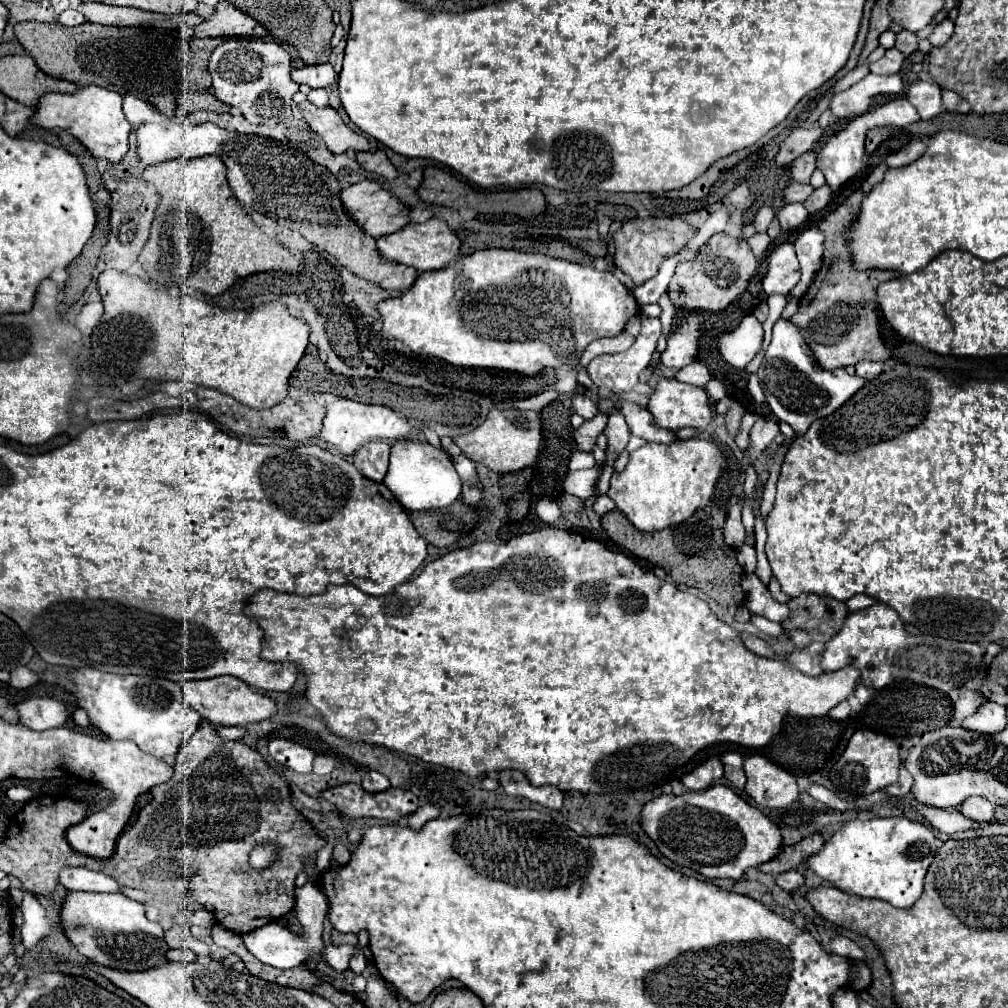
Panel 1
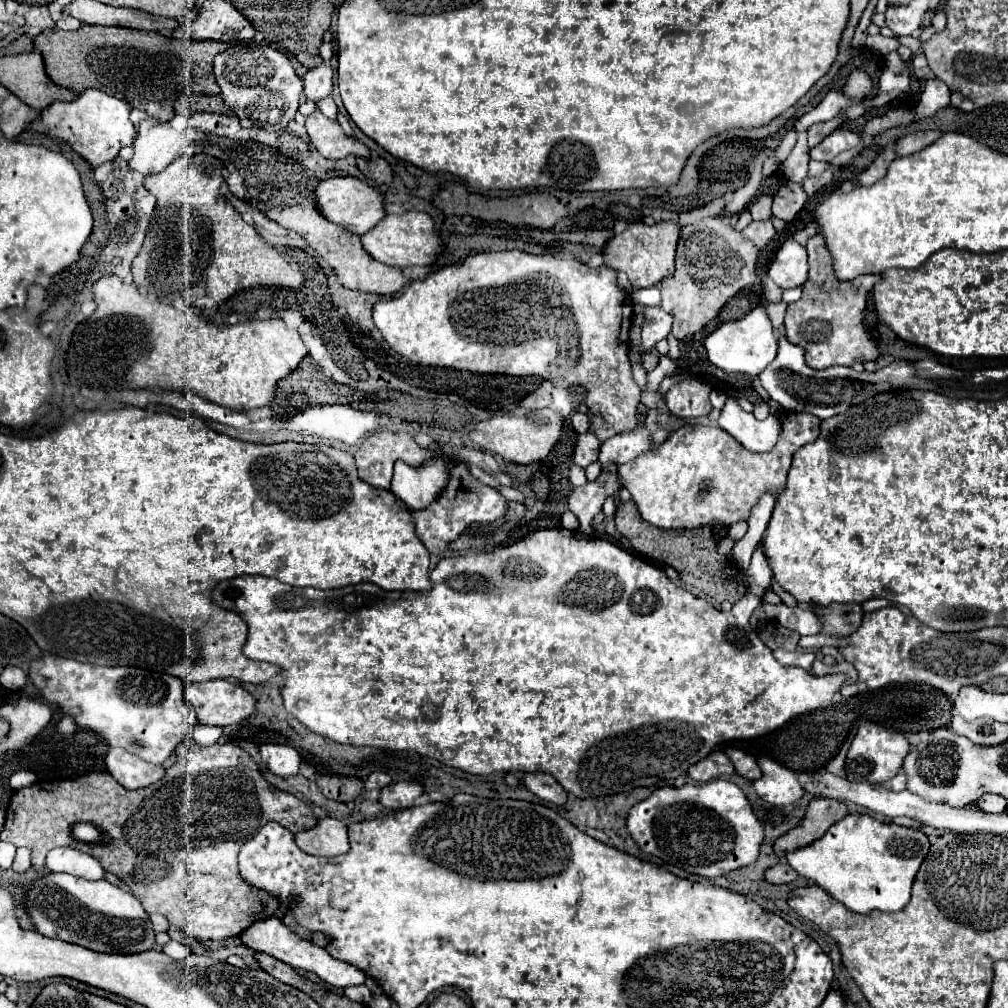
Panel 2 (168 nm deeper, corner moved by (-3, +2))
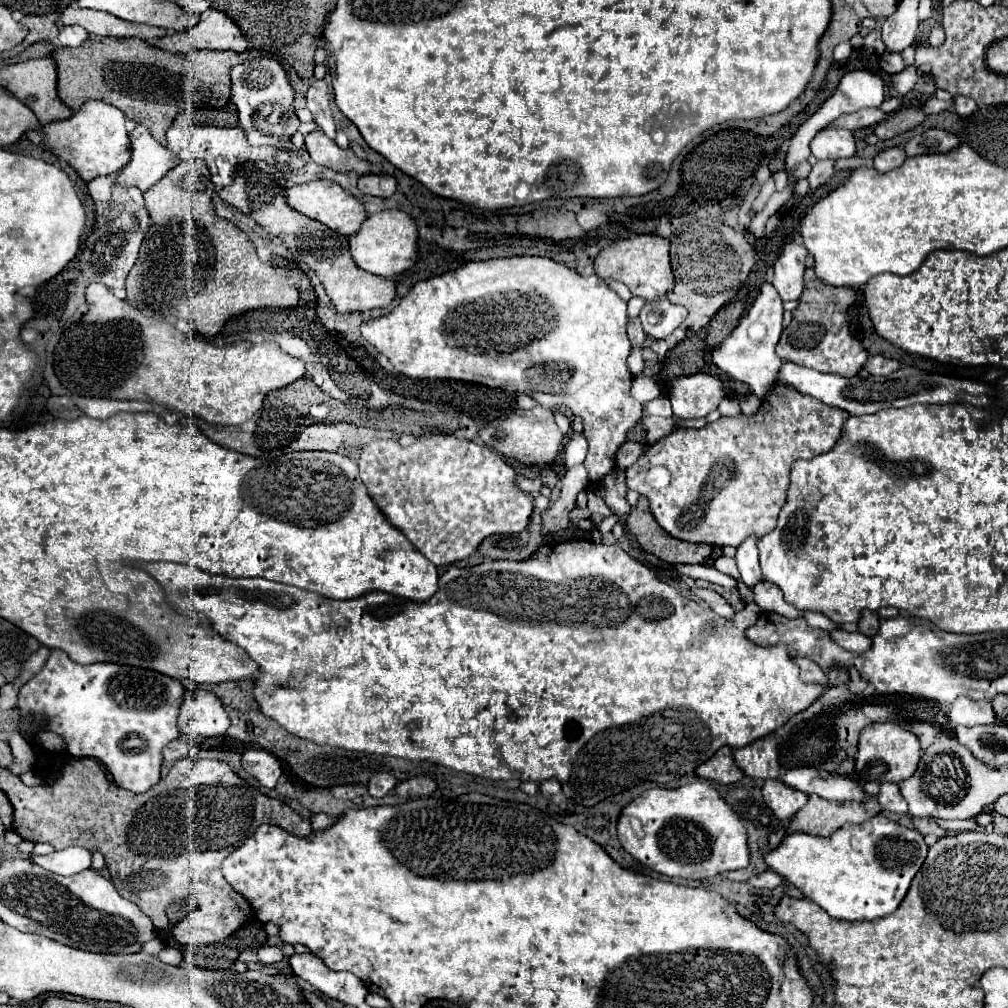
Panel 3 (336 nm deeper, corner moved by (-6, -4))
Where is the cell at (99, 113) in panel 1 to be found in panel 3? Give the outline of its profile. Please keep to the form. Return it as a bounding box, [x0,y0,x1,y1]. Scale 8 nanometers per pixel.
[43,100,131,182]

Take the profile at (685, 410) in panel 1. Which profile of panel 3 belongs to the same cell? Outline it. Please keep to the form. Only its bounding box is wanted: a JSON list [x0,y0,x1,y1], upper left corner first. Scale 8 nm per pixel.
[669,374,723,420]

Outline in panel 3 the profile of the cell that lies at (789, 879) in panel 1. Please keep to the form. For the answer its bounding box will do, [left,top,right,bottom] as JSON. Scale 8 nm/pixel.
[747,870,783,888]

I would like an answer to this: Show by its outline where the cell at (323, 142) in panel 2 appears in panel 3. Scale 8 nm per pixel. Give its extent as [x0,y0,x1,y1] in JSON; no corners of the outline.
[305,130,371,174]

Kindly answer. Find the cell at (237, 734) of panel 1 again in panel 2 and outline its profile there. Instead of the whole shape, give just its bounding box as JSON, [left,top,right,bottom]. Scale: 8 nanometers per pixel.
[190,724,222,746]

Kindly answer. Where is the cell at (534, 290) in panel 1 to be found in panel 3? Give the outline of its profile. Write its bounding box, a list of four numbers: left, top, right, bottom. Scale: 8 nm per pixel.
[361,256,643,484]

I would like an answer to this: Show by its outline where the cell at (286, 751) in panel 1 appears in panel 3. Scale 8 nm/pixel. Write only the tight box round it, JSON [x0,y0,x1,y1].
[243,748,283,788]

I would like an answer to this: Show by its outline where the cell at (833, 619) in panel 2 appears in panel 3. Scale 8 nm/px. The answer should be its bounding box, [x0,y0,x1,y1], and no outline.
[857,610,879,638]

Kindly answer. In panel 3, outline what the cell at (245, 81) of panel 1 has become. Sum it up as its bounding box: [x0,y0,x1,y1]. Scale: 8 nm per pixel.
[231,58,299,146]

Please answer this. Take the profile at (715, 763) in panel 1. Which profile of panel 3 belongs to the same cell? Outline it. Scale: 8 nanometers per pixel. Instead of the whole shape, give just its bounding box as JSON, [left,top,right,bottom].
[695,746,743,784]

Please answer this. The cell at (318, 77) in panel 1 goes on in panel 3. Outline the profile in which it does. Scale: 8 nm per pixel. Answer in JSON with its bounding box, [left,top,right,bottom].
[307,80,335,138]

